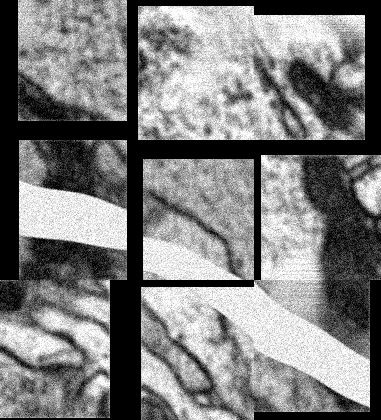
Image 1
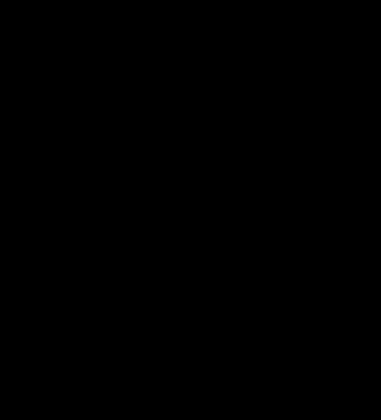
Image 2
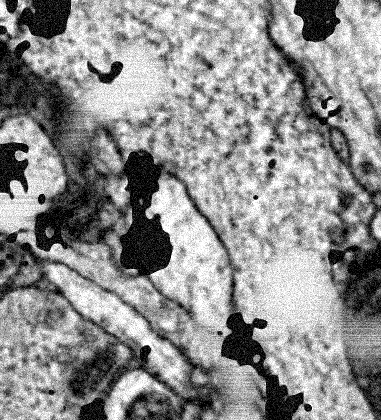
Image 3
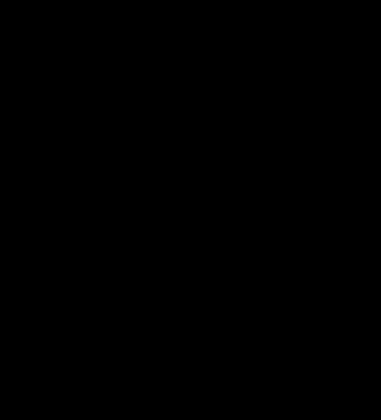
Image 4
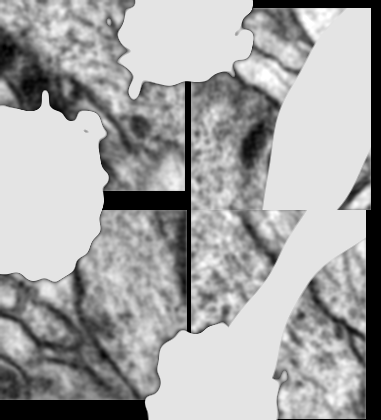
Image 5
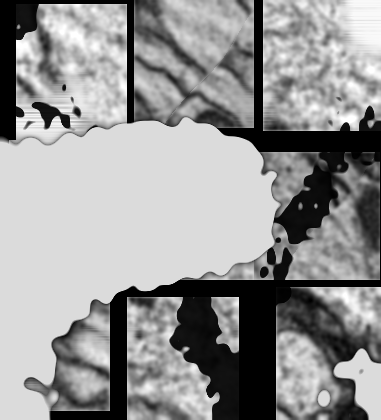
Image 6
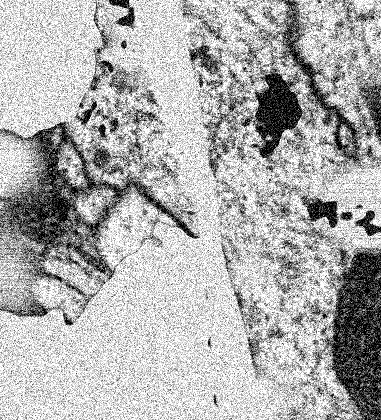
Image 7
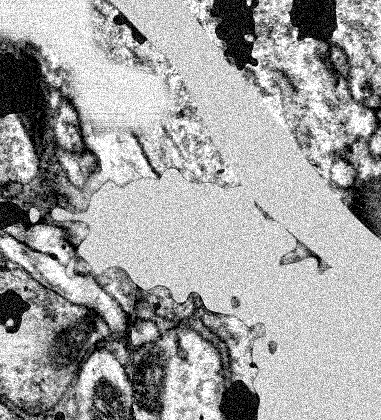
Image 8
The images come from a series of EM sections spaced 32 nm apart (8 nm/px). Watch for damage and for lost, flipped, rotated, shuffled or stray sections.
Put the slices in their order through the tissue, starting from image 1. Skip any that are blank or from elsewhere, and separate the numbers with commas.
1, 6, 7, 5, 3, 8

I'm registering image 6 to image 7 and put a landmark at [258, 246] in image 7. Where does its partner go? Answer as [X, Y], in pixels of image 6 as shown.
[302, 273]

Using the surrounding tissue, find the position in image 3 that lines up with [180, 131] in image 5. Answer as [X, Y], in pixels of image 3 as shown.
[185, 170]

